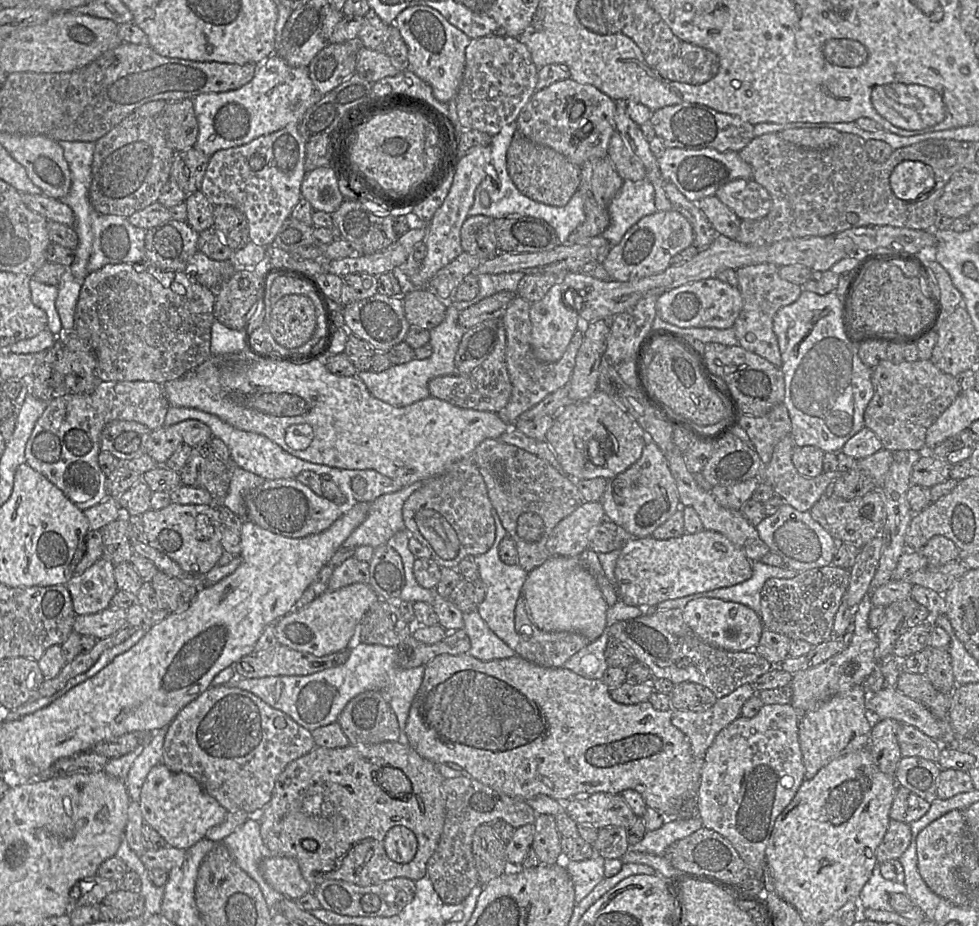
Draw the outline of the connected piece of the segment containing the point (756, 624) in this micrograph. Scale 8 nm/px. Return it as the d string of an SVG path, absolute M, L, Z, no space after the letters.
M699 598L688 602L682 613L687 625L702 641L730 652L754 650L764 631L760 616L740 603L716 598Z

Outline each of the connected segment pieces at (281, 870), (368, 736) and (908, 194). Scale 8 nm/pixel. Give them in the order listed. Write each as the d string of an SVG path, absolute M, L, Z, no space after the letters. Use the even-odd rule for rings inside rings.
M271 856L260 862L259 869L264 880L284 898L298 900L311 892L293 858Z
M365 691L351 699L337 723L351 745L396 742L399 738L397 718L378 691Z
M904 160L894 168L890 176L894 195L909 202L926 198L934 184L932 168L920 161Z

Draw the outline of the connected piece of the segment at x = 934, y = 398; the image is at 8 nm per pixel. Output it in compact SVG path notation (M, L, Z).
M930 359L899 363L883 360L872 368L871 382L874 393L864 411L864 425L877 436L883 448L891 452L913 450L924 453L928 428L962 392L957 378L939 370Z

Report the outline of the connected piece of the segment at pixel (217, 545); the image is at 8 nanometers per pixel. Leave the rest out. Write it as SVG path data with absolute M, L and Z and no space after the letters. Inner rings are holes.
M171 503L160 510L144 512L141 517L144 536L150 546L167 555L189 575L203 577L223 555L219 513L213 505Z

